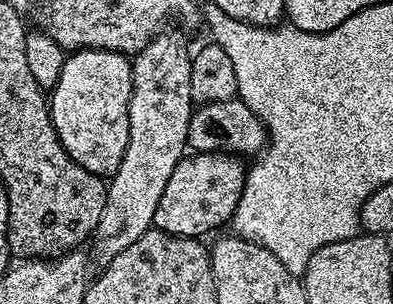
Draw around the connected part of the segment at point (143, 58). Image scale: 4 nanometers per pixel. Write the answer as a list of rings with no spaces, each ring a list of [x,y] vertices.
[[[156,36],[140,54],[134,55],[131,62],[131,98],[129,100],[129,144],[125,148],[125,156],[121,160],[121,168],[112,174],[107,182],[107,199],[105,208],[101,212],[101,220],[97,224],[93,235],[95,242],[95,254],[93,258],[100,267],[111,263],[113,256],[121,256],[129,244],[141,240],[147,230],[155,225],[155,213],[157,204],[161,200],[161,192],[165,192],[165,184],[169,184],[169,176],[173,176],[173,168],[185,156],[188,149],[187,133],[189,132],[189,120],[193,103],[191,89],[189,88],[189,76],[191,66],[181,66],[181,58],[175,58],[179,52],[189,52],[186,41],[179,38],[163,38]]]

